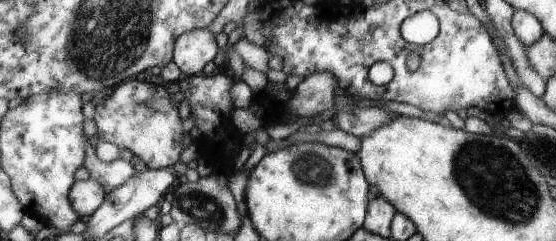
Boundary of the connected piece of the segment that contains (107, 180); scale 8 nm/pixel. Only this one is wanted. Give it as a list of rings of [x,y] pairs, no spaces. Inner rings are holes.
[[[95,135],[91,136],[89,142],[85,144],[84,167],[90,173],[89,179],[97,180],[103,186],[105,194],[109,194],[115,188],[123,186],[131,176],[135,176],[136,171],[131,163],[121,158],[111,162],[99,160],[95,154],[97,144],[99,144],[99,140]]]

